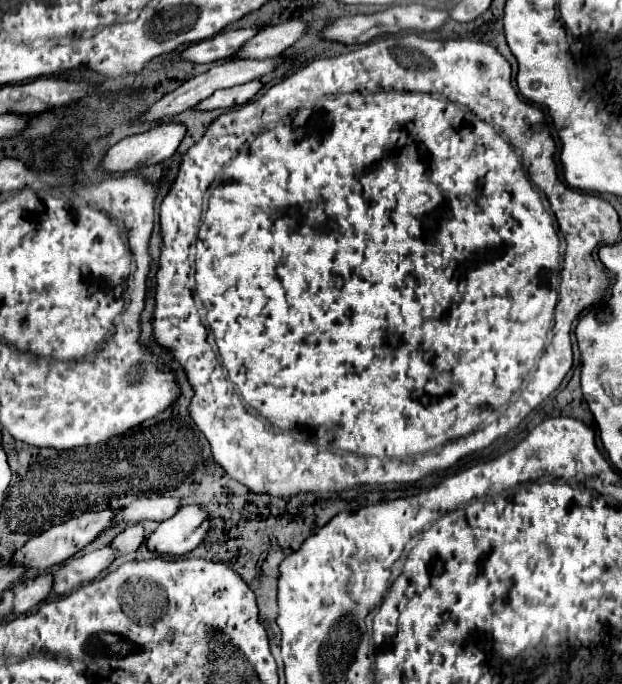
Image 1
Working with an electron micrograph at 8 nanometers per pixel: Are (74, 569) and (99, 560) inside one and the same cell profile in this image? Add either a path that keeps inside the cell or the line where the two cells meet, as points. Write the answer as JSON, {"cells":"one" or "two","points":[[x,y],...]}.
{"cells":"one","points":[[86,566]]}

